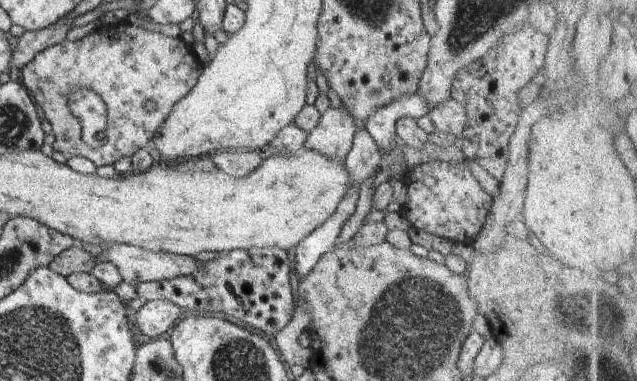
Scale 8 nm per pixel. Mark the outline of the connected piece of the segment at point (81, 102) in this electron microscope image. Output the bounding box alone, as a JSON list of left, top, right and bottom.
[70,88,107,148]

